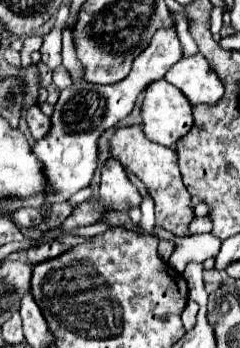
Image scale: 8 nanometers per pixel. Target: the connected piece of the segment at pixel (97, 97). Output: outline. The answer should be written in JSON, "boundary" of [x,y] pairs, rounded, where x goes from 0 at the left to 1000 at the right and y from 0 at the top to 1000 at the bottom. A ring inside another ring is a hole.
{"boundary":[[[725,78],[658,83],[617,124],[617,135],[558,170],[550,198],[525,227],[467,244],[375,244],[325,233],[300,250],[250,267],[242,296],[225,302],[217,376],[192,399],[142,411],[142,445],[175,468],[175,497],[192,503],[192,583],[233,589],[283,578],[292,560],[375,532],[375,514],[400,491],[400,405],[433,371],[483,365],[558,307],[567,279],[600,261],[608,239],[675,227],[683,210],[758,164],[758,124]]]}

